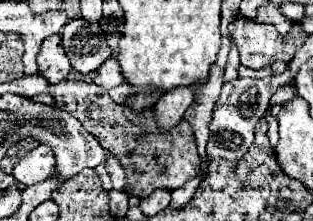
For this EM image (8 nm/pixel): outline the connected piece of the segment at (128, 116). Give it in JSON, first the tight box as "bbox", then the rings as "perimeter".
{"bbox":[50,80,200,198],"perimeter":[[[64,80],[50,88],[54,96],[54,104],[58,108],[68,110],[74,118],[82,122],[82,126],[102,144],[102,148],[110,150],[126,170],[126,194],[136,198],[146,198],[156,188],[176,190],[192,180],[200,170],[200,156],[196,152],[196,140],[192,126],[182,118],[170,130],[162,130],[156,124],[154,108],[146,108],[142,112],[134,112],[126,104],[116,104],[108,90],[96,82],[82,80]]]}

